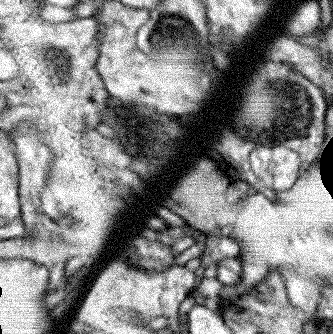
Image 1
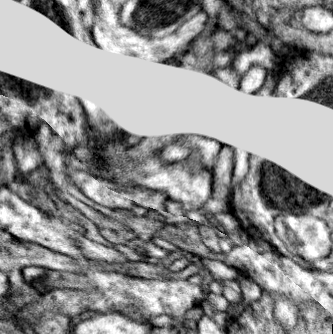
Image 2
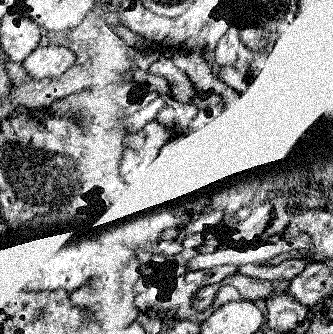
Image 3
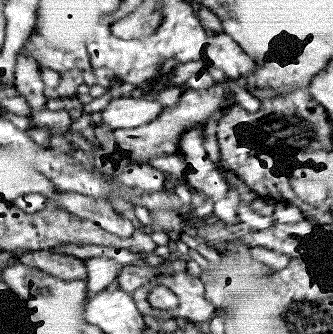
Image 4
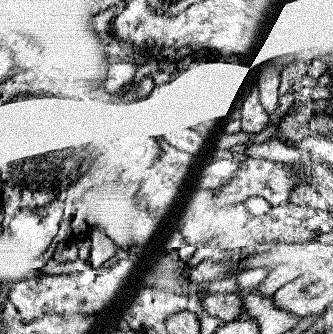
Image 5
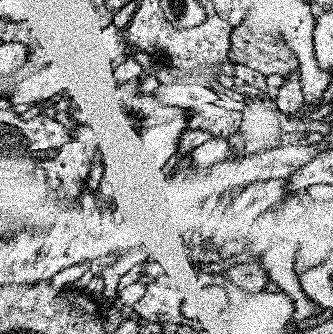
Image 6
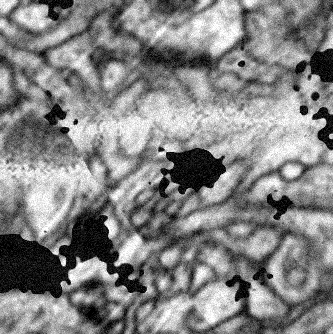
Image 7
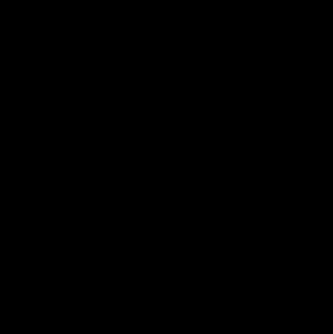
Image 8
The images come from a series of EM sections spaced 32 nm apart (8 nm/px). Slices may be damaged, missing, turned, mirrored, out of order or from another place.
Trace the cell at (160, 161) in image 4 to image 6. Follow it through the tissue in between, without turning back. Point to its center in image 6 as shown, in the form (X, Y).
(193, 140)

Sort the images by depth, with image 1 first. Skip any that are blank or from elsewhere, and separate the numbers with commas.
1, 2, 3, 7, 5, 6, 4

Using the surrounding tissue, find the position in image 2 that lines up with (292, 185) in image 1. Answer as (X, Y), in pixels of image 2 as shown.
(328, 254)

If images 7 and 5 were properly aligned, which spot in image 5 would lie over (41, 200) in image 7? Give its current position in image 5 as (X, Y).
(25, 224)

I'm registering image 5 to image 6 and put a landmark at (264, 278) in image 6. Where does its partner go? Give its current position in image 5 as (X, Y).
(233, 304)

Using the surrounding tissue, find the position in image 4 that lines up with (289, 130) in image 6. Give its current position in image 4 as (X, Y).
(61, 134)

